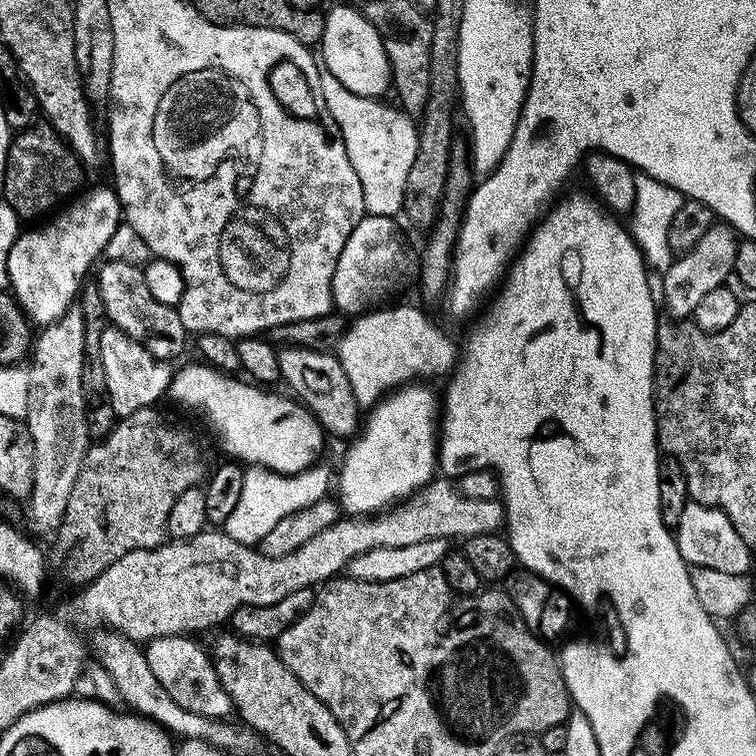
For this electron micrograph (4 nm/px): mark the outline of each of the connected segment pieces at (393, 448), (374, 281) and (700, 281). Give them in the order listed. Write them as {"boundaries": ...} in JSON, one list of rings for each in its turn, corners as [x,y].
{"boundaries":[[[[405,384],[373,403],[372,413],[367,413],[358,435],[349,443],[353,444],[345,450],[334,488],[340,491],[339,507],[349,517],[383,512],[433,479],[438,468],[438,396],[424,384]]],[[[391,216],[364,217],[354,226],[342,254],[338,254],[338,266],[334,266],[332,279],[332,302],[340,314],[363,314],[383,305],[404,280],[408,268],[408,256],[404,253],[404,240],[396,229],[397,221]]],[[[723,222],[713,223],[710,230],[706,230],[702,242],[694,246],[692,252],[685,252],[679,258],[673,259],[668,265],[664,276],[664,290],[662,292],[662,304],[664,304],[674,320],[689,319],[696,311],[698,303],[702,302],[710,290],[723,285],[733,275],[732,267],[736,257],[736,245],[738,236],[732,228]]]]}

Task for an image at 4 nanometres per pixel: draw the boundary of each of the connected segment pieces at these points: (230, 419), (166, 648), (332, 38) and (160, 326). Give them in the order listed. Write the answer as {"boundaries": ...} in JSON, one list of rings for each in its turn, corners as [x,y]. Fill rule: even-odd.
{"boundaries":[[[[188,364],[181,372],[179,369],[172,377],[167,395],[173,396],[178,403],[185,404],[190,411],[204,416],[205,422],[212,427],[213,434],[220,439],[220,444],[228,455],[225,457],[243,462],[248,466],[266,468],[270,472],[281,472],[284,476],[293,476],[295,472],[304,471],[317,461],[315,459],[318,456],[318,448],[324,436],[320,424],[316,421],[316,415],[309,408],[305,408],[299,400],[289,398],[287,395],[270,396],[264,394],[263,389],[253,388],[252,390],[251,385],[244,386],[234,381],[231,375],[207,365],[198,364]]],[[[191,635],[156,636],[147,641],[144,648],[146,662],[150,662],[150,670],[154,670],[154,678],[162,682],[162,687],[182,710],[202,714],[213,718],[228,718],[233,715],[232,699],[226,694],[222,682],[212,665],[212,657],[203,652],[195,644]]],[[[336,4],[327,9],[318,56],[323,71],[334,74],[334,78],[338,78],[338,82],[342,82],[342,86],[354,94],[380,98],[385,95],[384,91],[392,88],[392,71],[380,31],[370,23],[359,7]]],[[[109,260],[100,268],[100,277],[94,283],[100,287],[102,302],[105,303],[107,323],[122,330],[134,342],[146,346],[146,350],[158,360],[175,361],[175,356],[184,348],[186,333],[179,311],[171,304],[158,302],[146,286],[143,267],[129,262]]]]}

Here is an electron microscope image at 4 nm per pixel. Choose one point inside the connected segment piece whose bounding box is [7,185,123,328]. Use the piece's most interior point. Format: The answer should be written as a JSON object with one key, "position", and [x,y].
{"position":[46,265]}

